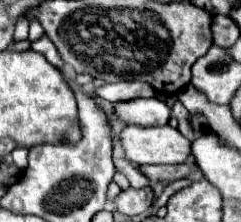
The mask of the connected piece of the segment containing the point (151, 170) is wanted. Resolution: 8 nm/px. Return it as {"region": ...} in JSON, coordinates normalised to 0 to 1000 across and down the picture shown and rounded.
{"region":[[[593,743],[585,770],[627,806],[627,815],[693,815],[718,824],[734,806],[784,797],[801,779],[809,743]]]}

